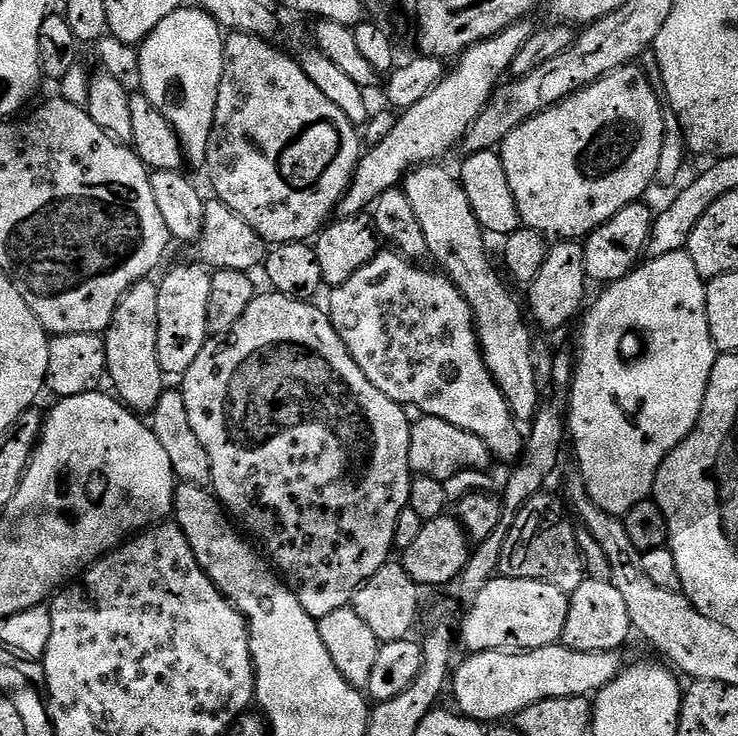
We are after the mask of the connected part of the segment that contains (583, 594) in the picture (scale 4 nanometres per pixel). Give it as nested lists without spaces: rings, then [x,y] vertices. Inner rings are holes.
[[[585,578],[582,586],[578,586],[578,590],[571,592],[566,616],[566,630],[562,637],[565,648],[583,652],[615,652],[623,649],[622,646],[627,642],[628,635],[633,635],[633,632],[625,599],[610,579]]]

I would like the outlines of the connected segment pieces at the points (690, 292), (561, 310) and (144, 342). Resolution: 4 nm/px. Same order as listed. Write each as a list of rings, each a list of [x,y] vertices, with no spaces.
[[[687,251],[662,254],[645,259],[626,278],[607,285],[601,292],[604,293],[593,302],[592,309],[590,309],[590,304],[579,321],[579,324],[581,323],[580,353],[575,353],[574,356],[574,371],[570,385],[572,405],[566,408],[566,420],[570,425],[571,443],[576,443],[576,460],[580,463],[578,475],[583,478],[592,501],[612,516],[623,518],[631,508],[638,506],[638,502],[651,497],[652,487],[662,462],[694,430],[700,417],[706,386],[710,382],[710,373],[716,364],[718,353],[716,344],[712,341],[708,315],[706,314],[706,280],[705,277],[698,274],[698,266],[694,266],[694,262],[688,257]]]
[[[561,240],[553,243],[546,254],[546,262],[542,262],[542,274],[538,274],[534,283],[527,285],[527,311],[530,313],[531,319],[535,323],[537,320],[546,331],[556,332],[581,315],[582,309],[585,307],[584,291],[588,287],[590,287],[590,281],[586,274],[583,243],[575,240]]]
[[[151,279],[140,280],[118,302],[114,318],[107,332],[103,333],[106,346],[107,379],[112,380],[115,395],[137,414],[151,414],[166,390],[166,377],[158,362],[158,287]]]

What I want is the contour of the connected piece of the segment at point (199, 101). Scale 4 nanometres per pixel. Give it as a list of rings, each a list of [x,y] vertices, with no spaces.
[[[185,6],[174,10],[170,18],[162,18],[158,26],[154,26],[152,35],[142,45],[143,85],[145,96],[150,96],[154,106],[162,110],[162,118],[170,122],[176,129],[176,137],[184,146],[185,161],[192,160],[200,166],[207,165],[210,134],[214,130],[214,110],[216,109],[216,95],[218,86],[222,82],[224,73],[224,41],[225,33],[220,25],[214,22],[198,6]]]

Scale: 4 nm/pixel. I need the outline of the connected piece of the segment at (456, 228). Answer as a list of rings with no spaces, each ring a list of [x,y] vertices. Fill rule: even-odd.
[[[433,162],[413,168],[404,177],[402,190],[406,198],[410,198],[414,214],[418,214],[418,226],[422,226],[422,234],[426,234],[428,256],[441,264],[437,265],[454,282],[470,306],[472,317],[476,319],[480,353],[484,355],[486,366],[502,390],[512,415],[520,422],[531,421],[542,408],[542,381],[534,370],[534,339],[532,340],[532,332],[528,329],[530,320],[525,305],[521,297],[519,300],[504,285],[505,277],[500,277],[492,269],[492,260],[484,245],[486,233],[480,227],[478,218],[474,218],[474,210],[470,210],[470,198],[466,198],[466,190],[453,173],[451,176],[440,166]]]

